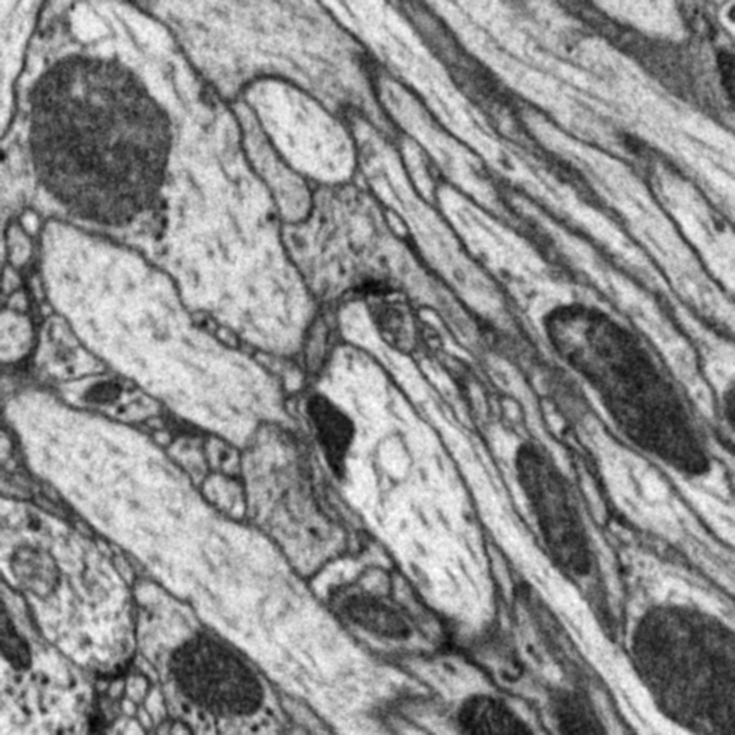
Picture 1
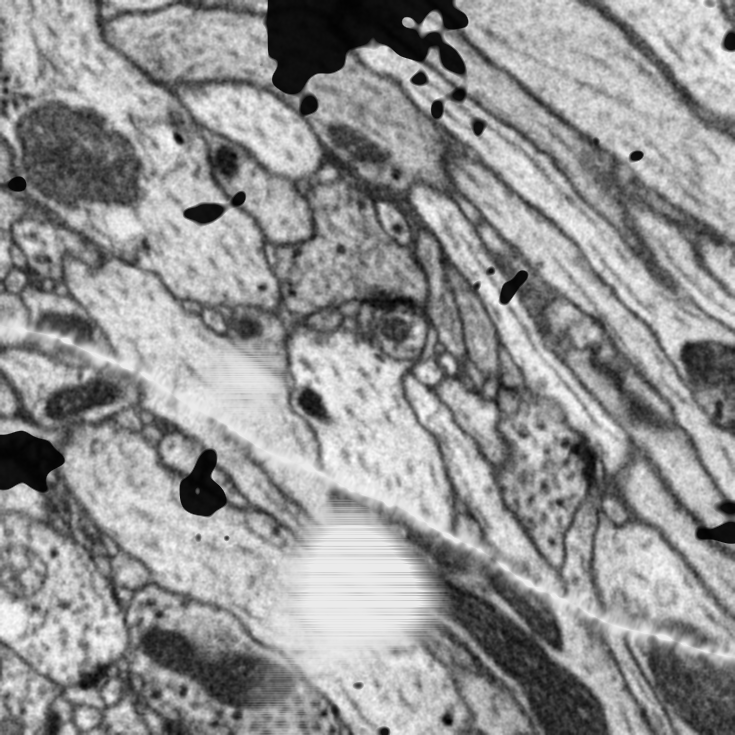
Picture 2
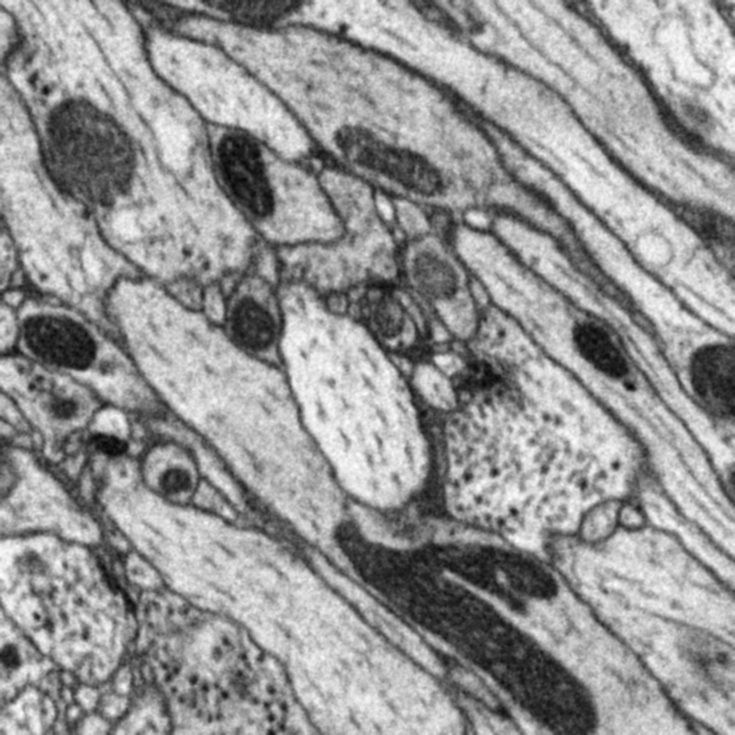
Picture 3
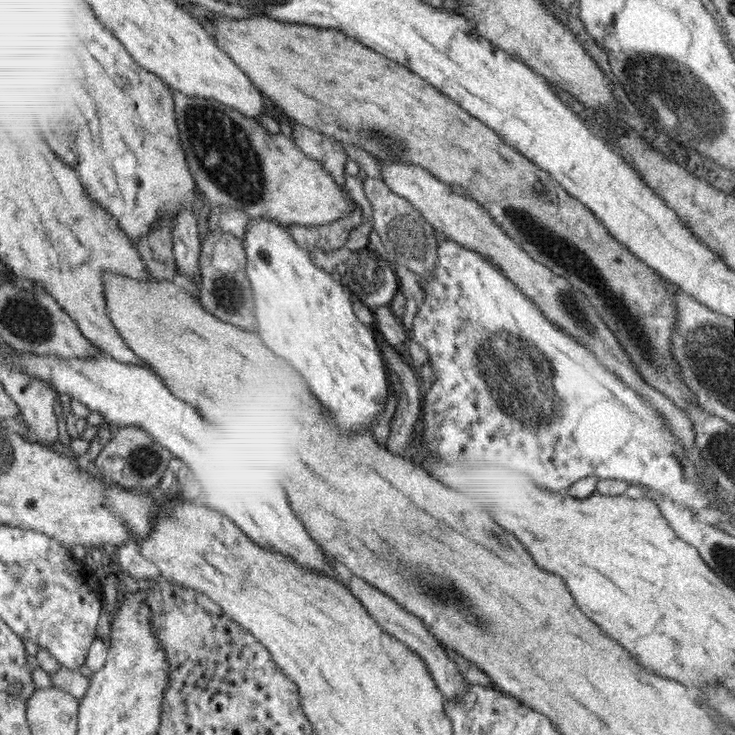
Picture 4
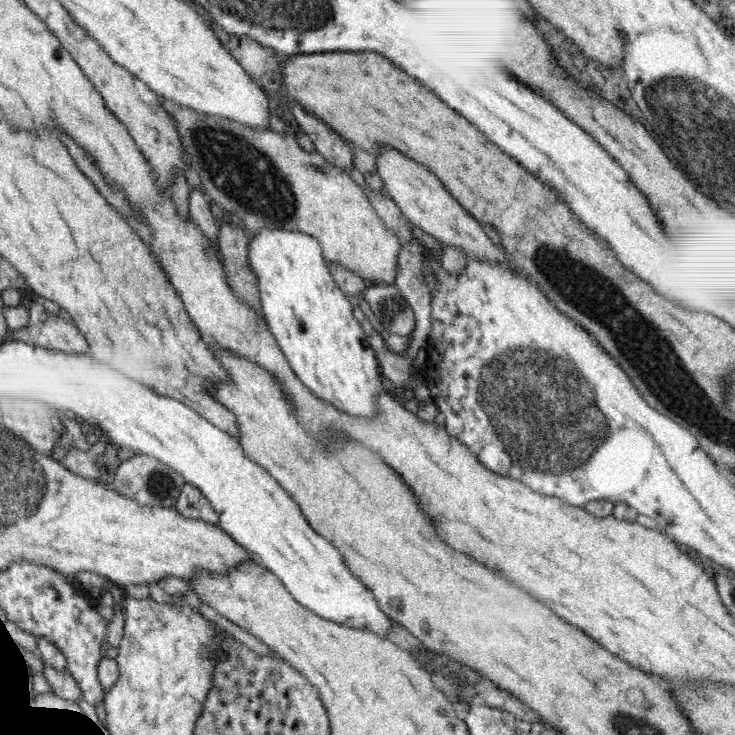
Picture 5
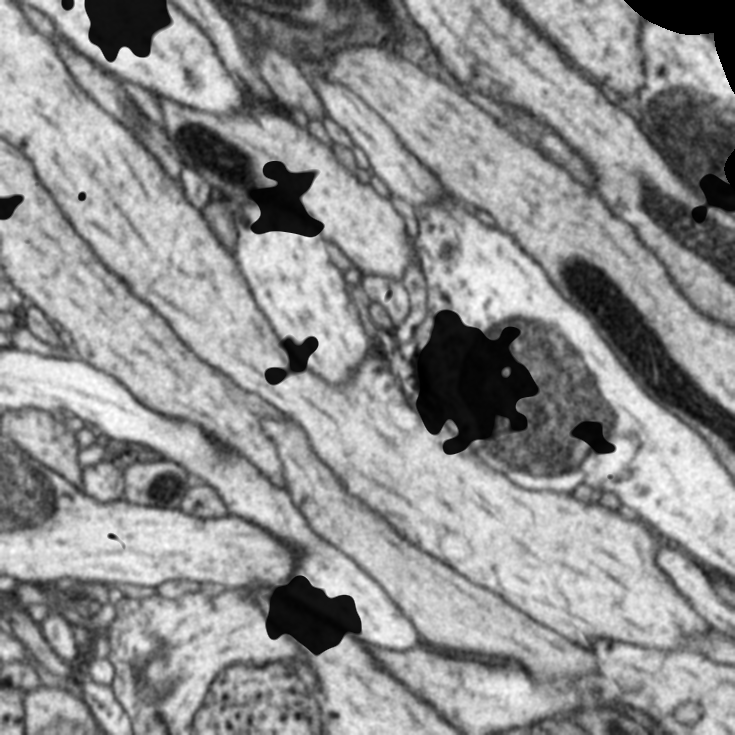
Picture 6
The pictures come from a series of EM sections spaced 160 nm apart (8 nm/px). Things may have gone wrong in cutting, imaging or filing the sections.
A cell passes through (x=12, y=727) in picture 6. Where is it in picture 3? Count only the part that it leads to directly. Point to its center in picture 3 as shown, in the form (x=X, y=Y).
(x=9, y=662)

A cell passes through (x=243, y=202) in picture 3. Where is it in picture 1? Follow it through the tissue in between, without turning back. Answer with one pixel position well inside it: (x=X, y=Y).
(x=295, y=202)

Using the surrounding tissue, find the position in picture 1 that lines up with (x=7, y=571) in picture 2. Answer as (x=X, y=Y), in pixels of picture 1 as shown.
(x=23, y=570)

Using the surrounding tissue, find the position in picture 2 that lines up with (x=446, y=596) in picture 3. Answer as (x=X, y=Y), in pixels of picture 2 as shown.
(x=459, y=592)

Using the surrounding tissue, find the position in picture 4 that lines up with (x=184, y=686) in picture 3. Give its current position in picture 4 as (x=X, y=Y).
(x=163, y=665)

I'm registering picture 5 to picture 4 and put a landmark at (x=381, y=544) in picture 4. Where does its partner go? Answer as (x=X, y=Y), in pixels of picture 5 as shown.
(x=401, y=572)

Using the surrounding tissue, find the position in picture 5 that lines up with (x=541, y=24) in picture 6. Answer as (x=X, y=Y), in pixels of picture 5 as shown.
(x=552, y=26)

